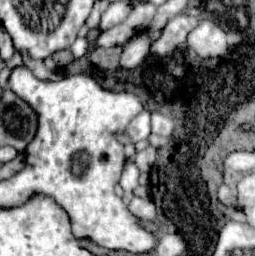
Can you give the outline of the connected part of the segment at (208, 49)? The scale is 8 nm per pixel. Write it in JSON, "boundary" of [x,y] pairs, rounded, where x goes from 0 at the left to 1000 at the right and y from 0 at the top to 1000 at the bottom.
{"boundary":[[[827,74],[780,82],[780,98],[733,137],[733,176],[780,223],[875,223],[898,199],[882,121]]]}

